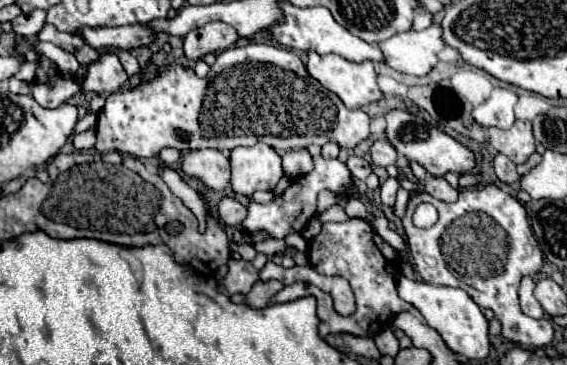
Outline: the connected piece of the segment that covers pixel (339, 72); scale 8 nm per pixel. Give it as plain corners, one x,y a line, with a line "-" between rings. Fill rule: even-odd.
309,52
309,60
307,60
307,70
309,74
321,82
327,90
331,90
333,94
337,94
343,104
347,108
363,108
371,102
379,102
381,100
381,90
377,86
377,72
375,72
375,64
373,62
349,62
337,54
325,54
325,56
319,56
317,52

